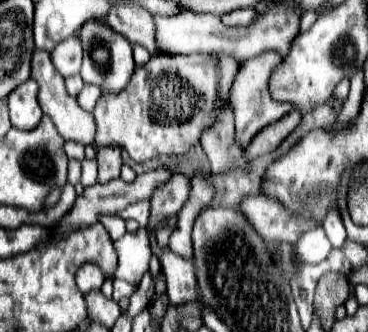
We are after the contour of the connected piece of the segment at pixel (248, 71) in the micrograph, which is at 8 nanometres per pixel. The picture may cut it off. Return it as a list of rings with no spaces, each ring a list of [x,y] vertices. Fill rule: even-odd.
[[[267,51],[267,53],[261,53],[259,57],[253,57],[253,59],[245,61],[241,65],[239,73],[237,73],[237,79],[231,87],[231,105],[235,109],[235,137],[237,137],[239,145],[249,145],[249,141],[253,139],[253,135],[259,129],[267,127],[269,123],[275,123],[275,121],[283,119],[293,109],[291,103],[275,101],[269,93],[269,77],[275,71],[275,65],[279,65],[279,61],[281,61],[279,53]],[[239,115],[243,115],[243,127],[241,129],[237,127],[237,117]]]

